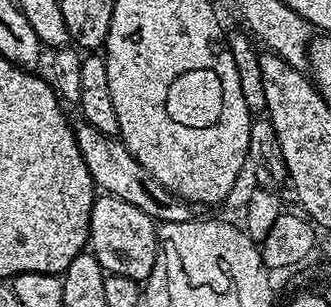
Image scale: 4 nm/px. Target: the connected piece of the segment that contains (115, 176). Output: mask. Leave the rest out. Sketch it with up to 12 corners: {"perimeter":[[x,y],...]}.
{"perimeter":[[90,123],[73,136],[94,188],[158,224],[194,208],[147,173],[120,138]]}

